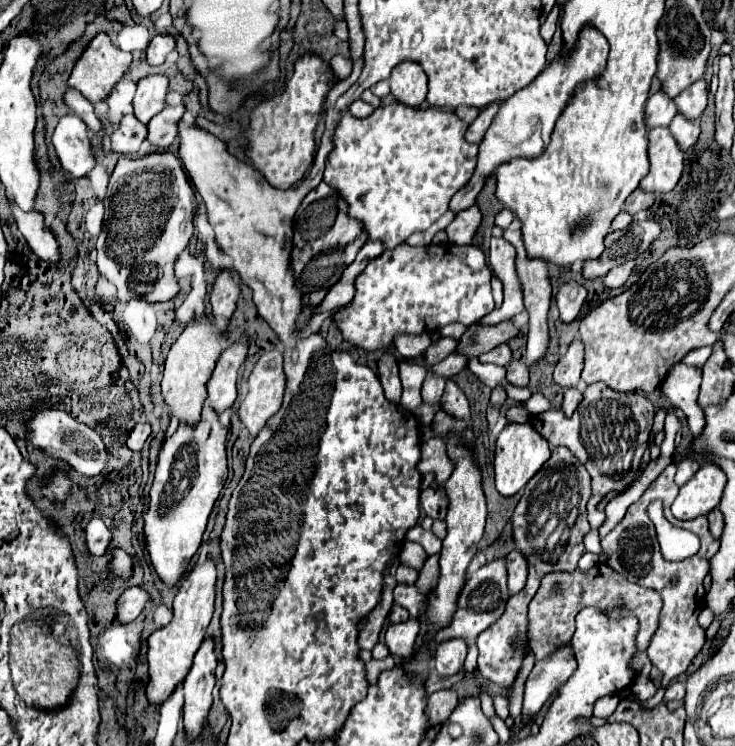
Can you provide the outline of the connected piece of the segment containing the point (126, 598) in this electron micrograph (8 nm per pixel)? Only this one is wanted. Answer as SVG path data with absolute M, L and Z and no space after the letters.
M141 586L127 588L117 600L117 620L121 624L133 622L141 614L141 610L145 608L147 600L149 600L149 596Z

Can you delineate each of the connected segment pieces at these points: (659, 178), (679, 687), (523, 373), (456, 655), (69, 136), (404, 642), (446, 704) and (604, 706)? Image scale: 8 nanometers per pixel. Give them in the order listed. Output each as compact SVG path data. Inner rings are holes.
M653 128L649 132L649 162L651 170L641 180L639 188L651 194L671 192L683 172L683 152L673 140L669 128Z
M673 682L673 684L667 686L663 702L669 702L669 700L683 700L683 696L685 696L685 686L683 686L681 682Z
M513 358L509 362L509 366L507 366L507 380L511 384L515 384L515 386L527 386L527 382L529 382L529 370L527 370L527 366L521 360Z
M445 640L441 644L437 644L433 658L435 658L435 672L443 678L449 678L453 674L457 674L463 666L467 654L467 642L465 640Z
M63 116L53 132L51 142L65 174L81 178L93 170L95 156L91 152L89 132L79 116Z
M409 618L407 622L391 624L385 632L385 644L391 656L397 658L411 658L415 652L415 640L419 634L419 620Z
M439 690L439 692L433 692L429 698L427 698L427 722L429 726L437 726L437 724L443 724L449 714L453 712L453 708L459 704L457 700L457 692L455 690Z
M603 696L603 698L599 698L599 700L595 702L595 706L593 706L593 716L607 718L607 716L611 716L611 714L615 712L617 704L619 704L619 696Z

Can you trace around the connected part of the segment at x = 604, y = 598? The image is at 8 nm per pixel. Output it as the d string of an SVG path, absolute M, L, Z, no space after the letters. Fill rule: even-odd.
M595 564L587 572L583 572L581 568L575 568L575 572L551 572L543 576L541 586L537 594L533 596L529 604L529 612L527 612L529 648L535 652L537 660L553 652L555 646L561 646L571 640L575 630L575 614L587 606L599 608L607 612L607 616L635 616L639 620L639 632L635 642L639 650L645 650L657 628L661 596L651 588L643 588L643 586L627 582L621 574L611 570L607 564ZM557 582L559 582L559 592L553 592L557 590Z

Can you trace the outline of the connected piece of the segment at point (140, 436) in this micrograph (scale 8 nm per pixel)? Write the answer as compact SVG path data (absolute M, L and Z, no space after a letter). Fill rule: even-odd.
M139 422L139 424L135 424L135 426L131 428L131 432L129 432L129 436L127 436L125 446L127 446L129 450L139 452L139 450L143 448L145 440L149 438L149 434L151 434L151 426L149 426L147 422Z

